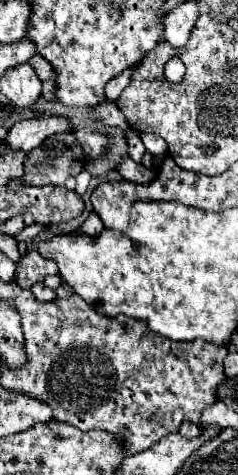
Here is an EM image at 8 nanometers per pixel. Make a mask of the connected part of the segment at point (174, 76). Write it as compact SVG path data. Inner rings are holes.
M173 57L165 65L164 77L167 81L172 83L180 82L186 72L186 68L178 57Z

